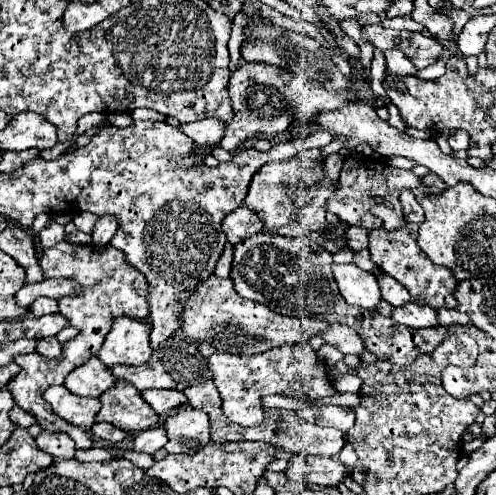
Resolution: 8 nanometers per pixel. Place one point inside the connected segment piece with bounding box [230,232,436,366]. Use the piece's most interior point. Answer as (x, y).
(291, 276)

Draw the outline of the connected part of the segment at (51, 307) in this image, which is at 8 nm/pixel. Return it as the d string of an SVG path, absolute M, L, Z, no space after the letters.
M38 298L32 304L32 316L44 316L44 314L54 314L58 312L58 302L54 298Z

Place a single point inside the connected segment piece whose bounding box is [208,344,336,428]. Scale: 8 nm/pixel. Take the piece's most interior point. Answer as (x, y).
(242, 380)

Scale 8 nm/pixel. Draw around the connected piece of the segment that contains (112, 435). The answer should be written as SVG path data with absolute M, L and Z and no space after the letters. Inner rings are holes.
M108 422L94 424L94 426L92 426L92 434L94 434L96 438L106 440L106 442L120 442L120 440L126 436L126 432L124 432L124 430L116 428L114 424L108 424Z

